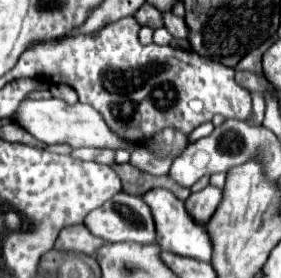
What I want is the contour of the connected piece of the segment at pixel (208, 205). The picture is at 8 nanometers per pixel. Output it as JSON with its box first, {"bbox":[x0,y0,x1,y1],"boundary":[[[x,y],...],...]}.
{"bbox":[186,186,222,224],"boundary":[[[206,186],[202,192],[190,194],[190,198],[186,200],[186,210],[190,212],[190,216],[202,220],[202,224],[206,224],[210,220],[210,216],[216,212],[218,204],[222,200],[222,190],[216,186]]]}

